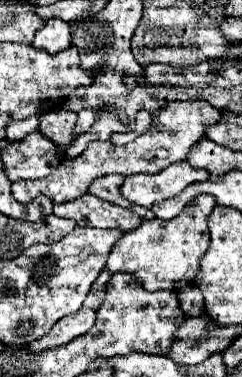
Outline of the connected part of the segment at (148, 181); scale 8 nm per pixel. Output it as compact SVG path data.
M173 163L159 175L129 175L123 183L123 197L141 207L153 207L161 199L179 195L187 185L209 177L207 169L195 169L189 163Z

